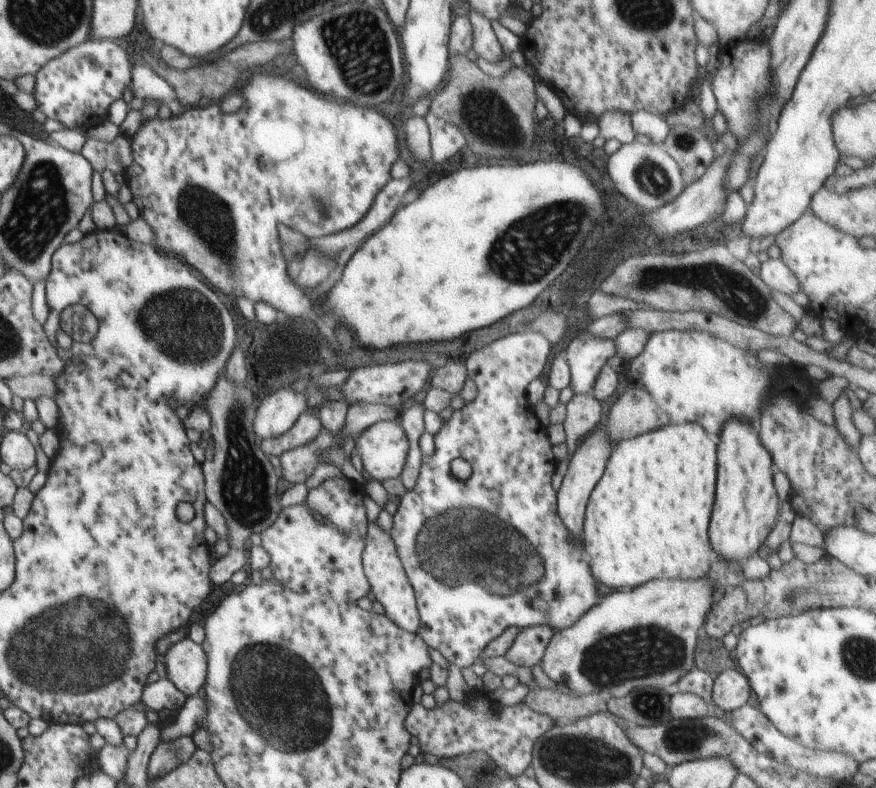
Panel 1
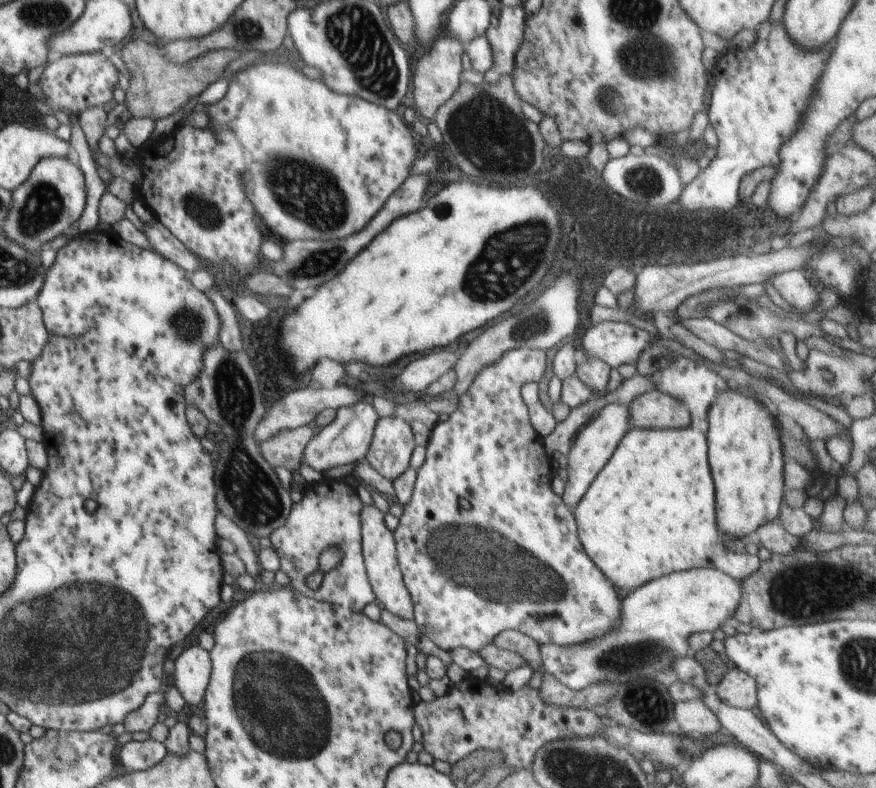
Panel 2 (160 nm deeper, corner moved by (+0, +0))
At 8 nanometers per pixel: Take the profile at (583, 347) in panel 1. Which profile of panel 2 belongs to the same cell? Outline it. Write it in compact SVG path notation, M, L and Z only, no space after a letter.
M604 321L587 330L579 359L596 357L615 369L620 364L635 365L653 336L628 322Z

